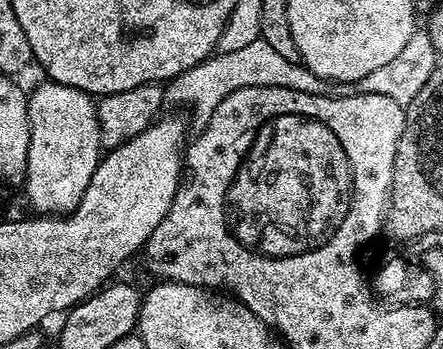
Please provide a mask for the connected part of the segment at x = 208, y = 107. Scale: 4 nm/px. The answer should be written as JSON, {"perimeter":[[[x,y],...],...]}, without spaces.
{"perimeter":[[[258,38],[250,45],[234,52],[219,52],[194,65],[177,79],[171,80],[166,87],[166,99],[171,103],[189,103],[196,110],[200,121],[207,121],[212,116],[212,110],[226,98],[231,91],[243,87],[281,87],[294,89],[311,95],[323,95],[329,90],[327,79],[319,79],[303,63],[286,61],[271,45],[266,45],[264,39]]]}

